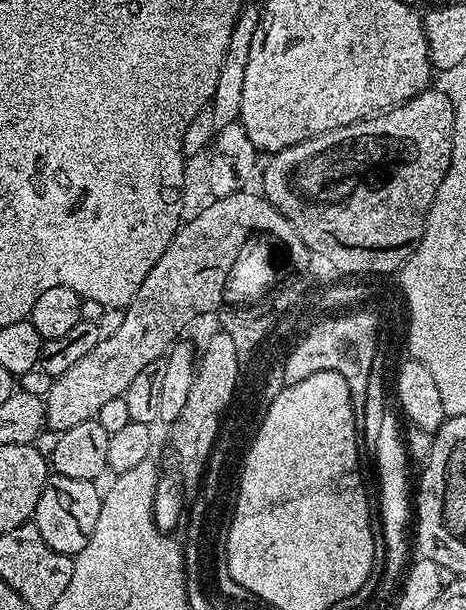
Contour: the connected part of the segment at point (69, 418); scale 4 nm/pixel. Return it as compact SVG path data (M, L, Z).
M245 189L242 191L235 191L229 195L221 195L211 200L213 203L209 207L204 207L192 220L181 222L179 229L176 231L176 236L170 241L170 245L166 249L166 253L162 253L162 257L158 257L158 265L154 265L154 269L150 269L150 273L146 273L146 281L142 281L142 289L138 289L138 293L134 293L132 302L127 307L123 308L124 320L121 327L114 332L110 337L105 339L100 338L98 345L94 345L94 349L90 349L90 353L86 353L86 357L82 357L82 361L77 361L71 367L66 369L66 373L55 376L50 385L50 393L43 396L44 401L44 418L46 420L46 427L49 432L59 433L70 429L74 425L82 425L82 421L90 421L96 418L98 409L102 409L102 405L107 405L108 402L114 397L123 395L126 393L126 389L130 389L130 381L134 381L135 375L139 373L145 367L150 365L150 361L158 361L163 359L168 354L169 349L177 339L181 338L185 334L184 327L188 327L195 321L199 315L208 315L211 311L221 309L223 304L223 296L220 294L220 274L224 271L228 271L228 263L232 263L232 255L236 255L236 247L240 247L240 239L244 239L244 231L252 231L252 227L268 227L268 231L276 231L276 235L284 235L284 239L288 239L288 243L292 243L292 255L296 255L297 260L302 266L307 268L310 263L310 252L308 246L302 241L302 237L298 235L296 230L290 225L290 221L286 221L286 217L282 217L282 213L278 213L278 209L274 209L274 205L270 200L265 199L263 194L257 193L256 195L251 189Z

